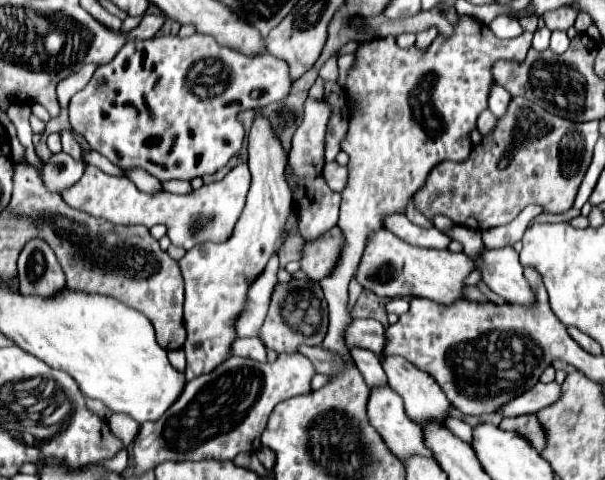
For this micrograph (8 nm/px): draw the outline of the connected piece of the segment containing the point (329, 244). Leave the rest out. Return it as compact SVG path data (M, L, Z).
M338 226L330 228L322 238L314 242L304 242L300 268L310 280L322 280L336 266L342 250L342 232Z

